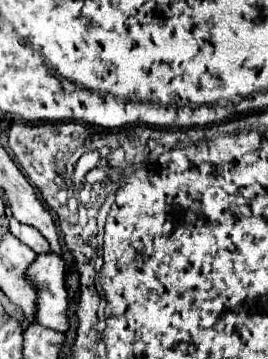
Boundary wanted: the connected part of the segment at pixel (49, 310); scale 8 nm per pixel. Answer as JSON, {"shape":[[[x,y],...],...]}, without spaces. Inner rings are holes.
{"shape":[[[36,254],[26,280],[36,290],[36,320],[58,332],[68,330],[68,300],[64,290],[64,262],[58,254]]]}

